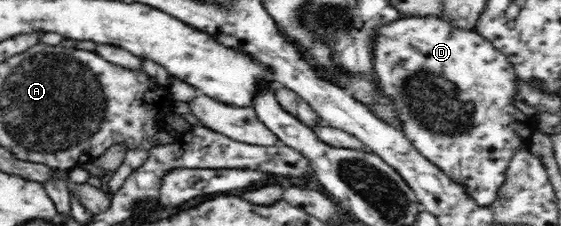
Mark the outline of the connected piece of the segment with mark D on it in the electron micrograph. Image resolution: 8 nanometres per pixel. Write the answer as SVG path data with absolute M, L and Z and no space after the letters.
M402 16L389 22L389 24L379 24L373 30L371 36L371 55L373 55L373 69L380 88L385 91L387 97L391 97L396 106L396 113L402 122L402 131L411 141L411 144L433 164L437 165L451 180L461 184L467 194L473 198L479 206L489 206L497 198L499 187L506 180L506 170L515 148L521 144L529 144L532 134L538 130L538 117L525 114L517 107L513 107L512 97L515 91L515 76L517 75L513 65L509 62L507 55L499 52L487 39L483 38L475 30L463 31L452 27L445 18L436 16L407 17Z

